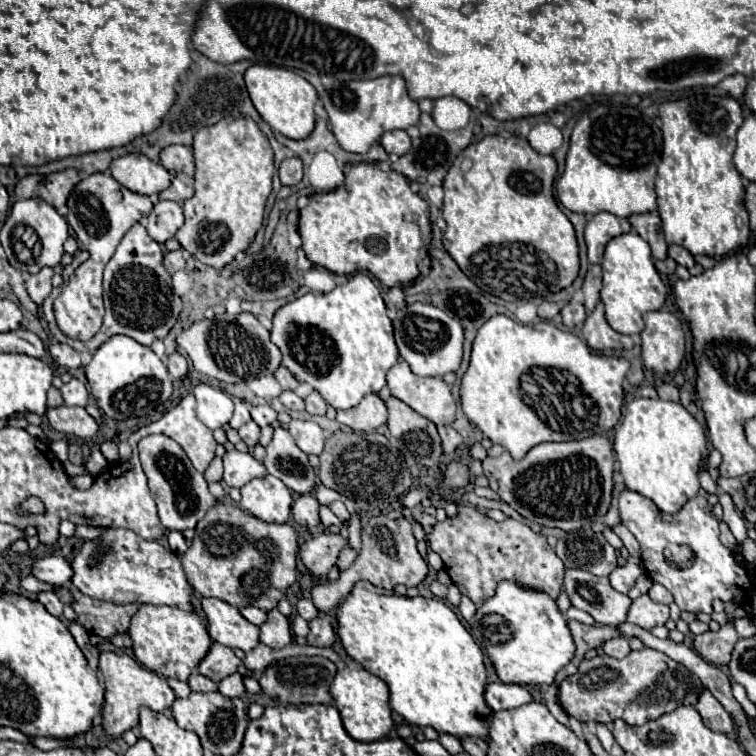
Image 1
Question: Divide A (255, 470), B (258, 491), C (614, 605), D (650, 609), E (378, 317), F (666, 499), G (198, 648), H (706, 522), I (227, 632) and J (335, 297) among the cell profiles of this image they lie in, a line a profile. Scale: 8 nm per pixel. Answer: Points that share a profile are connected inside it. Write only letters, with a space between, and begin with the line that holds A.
A
B
C
D
E J
F
G
H
I

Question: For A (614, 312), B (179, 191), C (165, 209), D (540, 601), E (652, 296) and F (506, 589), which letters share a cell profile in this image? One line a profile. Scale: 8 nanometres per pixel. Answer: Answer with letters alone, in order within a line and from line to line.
A E
B
C
D F

